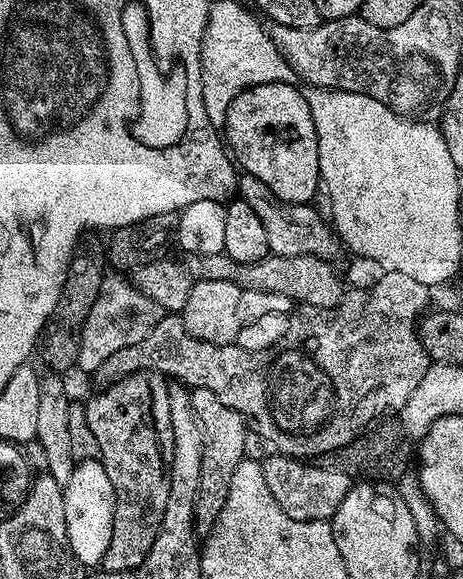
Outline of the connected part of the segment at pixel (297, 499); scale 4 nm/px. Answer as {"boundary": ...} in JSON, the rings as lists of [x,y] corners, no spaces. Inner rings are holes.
{"boundary":[[[270,454],[271,456],[262,457],[263,473],[265,482],[271,484],[272,492],[275,492],[275,501],[285,514],[294,520],[326,520],[330,521],[335,515],[337,506],[345,502],[345,494],[349,494],[353,483],[352,477],[345,471],[342,476],[335,476],[334,472],[328,472],[325,466],[317,466],[315,462],[308,462],[303,458],[284,456],[282,454]]]}

